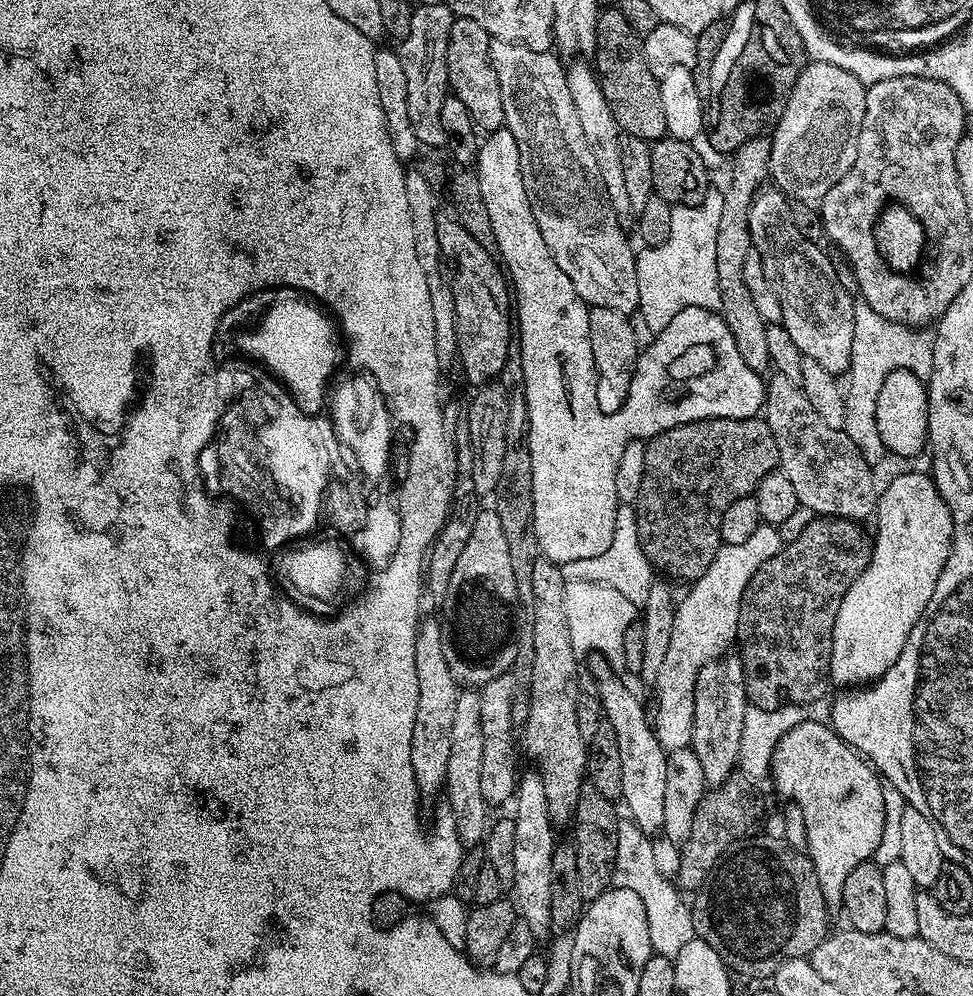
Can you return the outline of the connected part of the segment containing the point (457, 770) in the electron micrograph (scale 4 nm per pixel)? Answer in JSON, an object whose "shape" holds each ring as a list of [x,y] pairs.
{"shape":[[[461,690],[458,694],[444,788],[448,792],[446,808],[452,814],[458,838],[466,846],[479,845],[490,827],[490,805],[482,798],[482,706],[479,691]]]}

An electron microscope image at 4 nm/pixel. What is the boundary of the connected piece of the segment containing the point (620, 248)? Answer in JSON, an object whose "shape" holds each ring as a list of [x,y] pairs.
{"shape":[[[505,42],[493,47],[492,64],[498,74],[498,86],[502,86],[504,127],[510,130],[510,134],[514,134],[514,142],[518,142],[522,182],[534,210],[534,222],[542,238],[546,238],[546,246],[550,246],[554,262],[562,266],[562,274],[574,282],[574,290],[584,299],[585,304],[593,308],[610,306],[610,310],[632,314],[640,306],[637,253],[634,248],[632,252],[631,242],[624,237],[627,236],[626,230],[610,206],[602,174],[598,174],[598,162],[594,162],[594,150],[590,150],[586,134],[582,134],[582,122],[578,122],[574,98],[570,98],[565,65],[560,65],[559,58],[552,55],[551,51],[539,52]]]}

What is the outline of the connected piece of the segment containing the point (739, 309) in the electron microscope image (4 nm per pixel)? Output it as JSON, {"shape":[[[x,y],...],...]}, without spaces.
{"shape":[[[764,134],[748,140],[742,147],[736,149],[734,153],[736,161],[732,164],[732,188],[723,189],[724,205],[722,218],[718,222],[718,242],[716,243],[718,290],[720,291],[718,311],[724,317],[726,326],[730,326],[730,334],[734,334],[734,342],[738,342],[738,354],[742,354],[742,358],[746,358],[746,364],[761,374],[767,373],[770,368],[766,344],[768,325],[764,323],[762,314],[758,314],[758,306],[754,306],[754,298],[750,298],[750,286],[746,286],[743,266],[754,252],[748,225],[748,211],[761,191],[760,183],[769,179],[768,163],[771,150],[772,141]]]}

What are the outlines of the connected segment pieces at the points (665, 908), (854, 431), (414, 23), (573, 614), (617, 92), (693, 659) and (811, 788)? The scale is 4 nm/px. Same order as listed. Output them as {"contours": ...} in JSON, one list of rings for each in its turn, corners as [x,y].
{"contours":[[[[624,816],[617,821],[618,843],[615,854],[615,874],[613,885],[617,888],[633,890],[646,907],[647,925],[650,931],[652,951],[655,955],[675,959],[678,951],[687,942],[695,939],[693,916],[689,903],[682,900],[677,885],[657,869],[652,851],[653,839],[631,817]]],[[[860,302],[854,310],[854,346],[852,361],[846,373],[844,401],[846,402],[846,422],[842,429],[854,442],[854,446],[869,462],[877,462],[886,456],[882,442],[882,434],[878,434],[878,394],[882,390],[882,382],[894,370],[905,368],[910,370],[919,380],[927,382],[932,373],[932,357],[929,352],[930,340],[919,336],[919,331],[909,325],[899,324],[893,320],[882,318],[871,306]]],[[[442,2],[413,7],[406,21],[408,33],[398,45],[402,58],[402,71],[406,74],[406,107],[410,113],[410,126],[424,148],[444,148],[448,143],[442,130],[442,102],[450,95],[446,50],[454,14]]],[[[573,580],[565,585],[565,609],[570,626],[571,645],[578,656],[596,651],[615,671],[625,669],[626,630],[633,627],[638,618],[638,606],[623,597],[610,586],[589,580]]],[[[615,6],[605,7],[598,18],[594,73],[624,136],[651,142],[666,135],[666,114],[662,111],[660,82],[644,57],[641,33],[632,29],[630,22],[622,18]]],[[[798,510],[778,527],[761,522],[758,530],[754,530],[754,534],[746,538],[746,542],[721,546],[718,554],[714,554],[714,562],[710,562],[706,574],[691,581],[689,588],[692,589],[684,597],[679,597],[674,634],[670,634],[666,659],[662,662],[662,670],[658,670],[654,685],[654,697],[658,700],[658,708],[654,712],[654,727],[658,742],[666,750],[687,741],[690,736],[689,725],[680,724],[680,716],[672,709],[672,704],[684,704],[687,709],[691,709],[694,706],[698,674],[709,662],[725,655],[731,649],[728,647],[733,647],[733,633],[724,632],[724,592],[733,592],[737,597],[746,594],[746,586],[750,578],[754,578],[758,566],[780,552],[782,541],[784,544],[794,542],[794,538],[798,538],[798,534],[802,534],[802,530],[806,530],[813,519],[813,513]]],[[[805,718],[798,726],[794,726],[794,730],[790,730],[782,738],[782,742],[778,742],[778,746],[774,750],[774,758],[772,759],[772,770],[770,773],[771,783],[776,783],[776,788],[782,795],[791,802],[795,808],[802,814],[802,822],[806,822],[806,854],[812,860],[814,866],[814,874],[818,874],[818,886],[822,886],[822,898],[826,898],[829,909],[836,910],[841,907],[842,902],[842,886],[846,886],[846,877],[850,875],[850,870],[854,870],[854,866],[869,863],[875,857],[876,851],[879,850],[879,843],[882,840],[882,830],[884,824],[884,808],[883,808],[883,783],[878,775],[877,769],[873,768],[871,763],[865,757],[861,756],[854,748],[849,748],[847,742],[842,739],[829,726],[820,720],[812,720]]]]}

